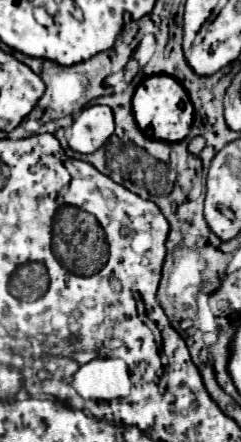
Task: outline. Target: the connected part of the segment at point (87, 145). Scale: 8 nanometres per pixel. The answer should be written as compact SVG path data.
M89 106L73 122L69 146L75 152L91 154L99 150L113 134L115 122L109 106Z

